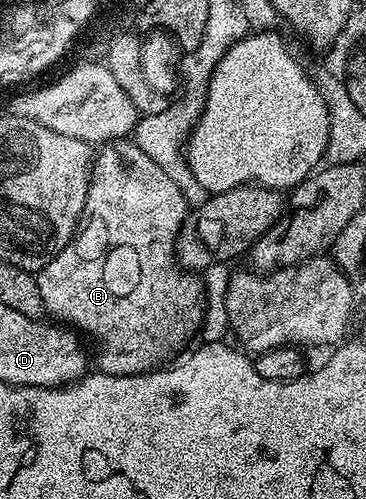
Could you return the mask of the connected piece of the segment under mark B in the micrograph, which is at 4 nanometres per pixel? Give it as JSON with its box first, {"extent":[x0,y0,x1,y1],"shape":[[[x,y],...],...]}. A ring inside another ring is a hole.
{"extent":[35,139,204,377],"shape":[[[121,139],[119,141],[109,141],[99,146],[92,163],[92,178],[88,181],[88,194],[86,195],[84,211],[87,221],[89,220],[88,226],[86,226],[86,221],[83,228],[75,234],[74,239],[69,241],[68,246],[57,253],[55,257],[45,260],[43,269],[35,274],[40,294],[44,300],[45,310],[49,314],[53,313],[57,317],[55,318],[57,322],[63,323],[76,331],[81,329],[82,332],[89,333],[96,340],[94,361],[95,364],[96,361],[100,364],[97,365],[99,372],[107,373],[109,377],[130,377],[159,369],[177,356],[175,353],[199,331],[200,324],[204,321],[204,289],[200,286],[199,279],[196,278],[199,276],[181,269],[179,264],[174,263],[176,237],[184,226],[184,219],[190,212],[190,206],[184,200],[178,183],[174,183],[174,179],[170,179],[170,175],[166,175],[166,171],[162,171],[162,167],[158,167],[158,163],[154,163],[154,159],[150,159],[150,155],[146,155],[146,151],[142,151],[142,147],[138,147],[135,140]],[[100,237],[106,244],[112,245],[112,250],[108,254],[100,253]]]}

